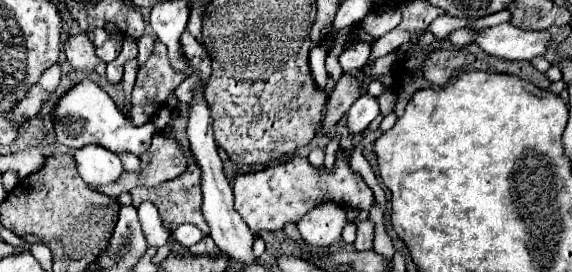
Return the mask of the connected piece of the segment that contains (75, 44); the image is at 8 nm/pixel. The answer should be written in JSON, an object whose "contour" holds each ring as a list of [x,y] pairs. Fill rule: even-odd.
{"contour":[[[76,34],[70,36],[64,42],[64,52],[74,70],[82,72],[94,72],[98,76],[104,76],[104,62],[96,56],[94,44],[86,34]]]}

